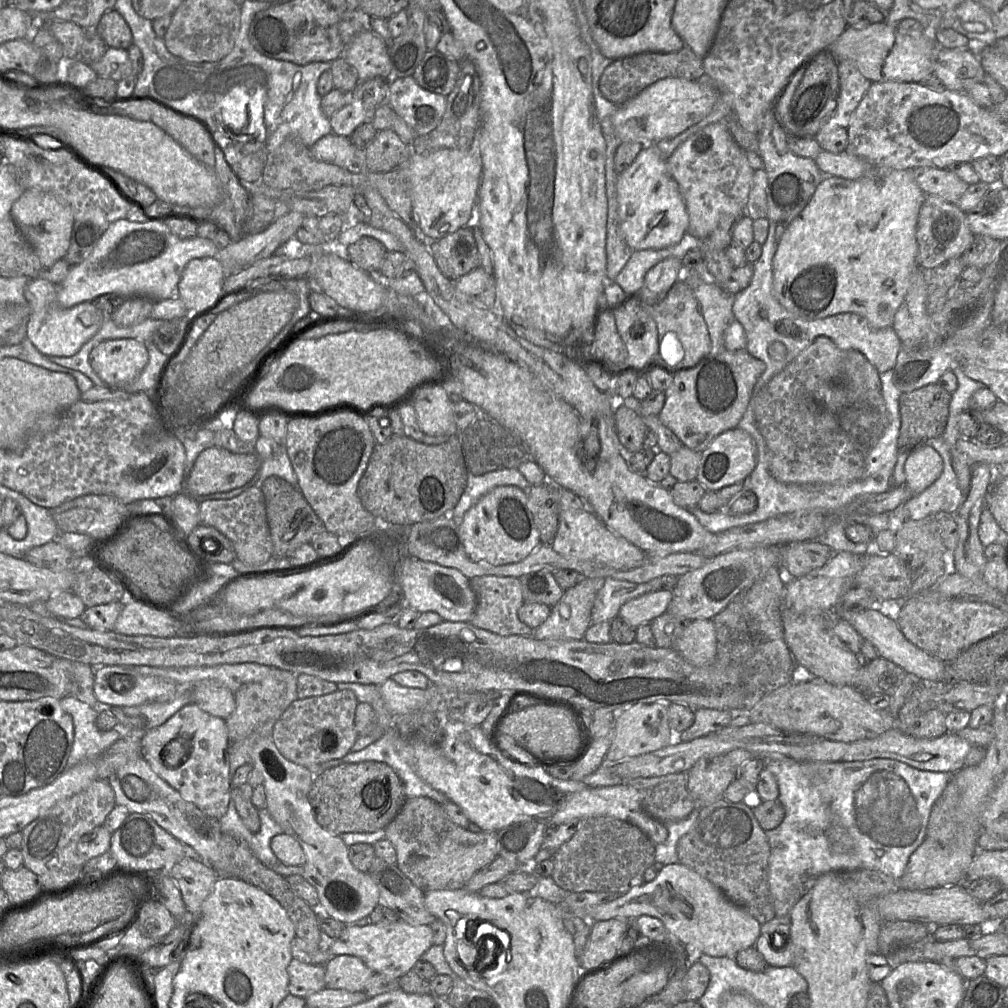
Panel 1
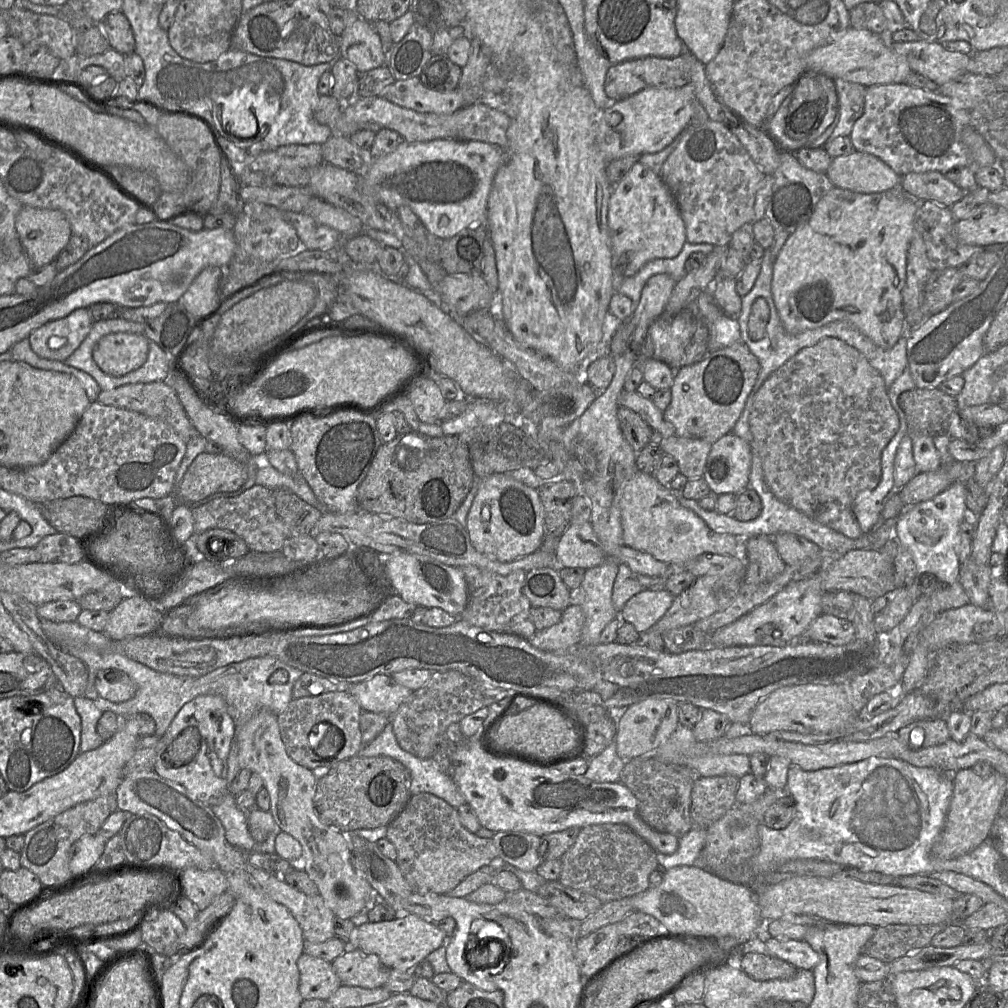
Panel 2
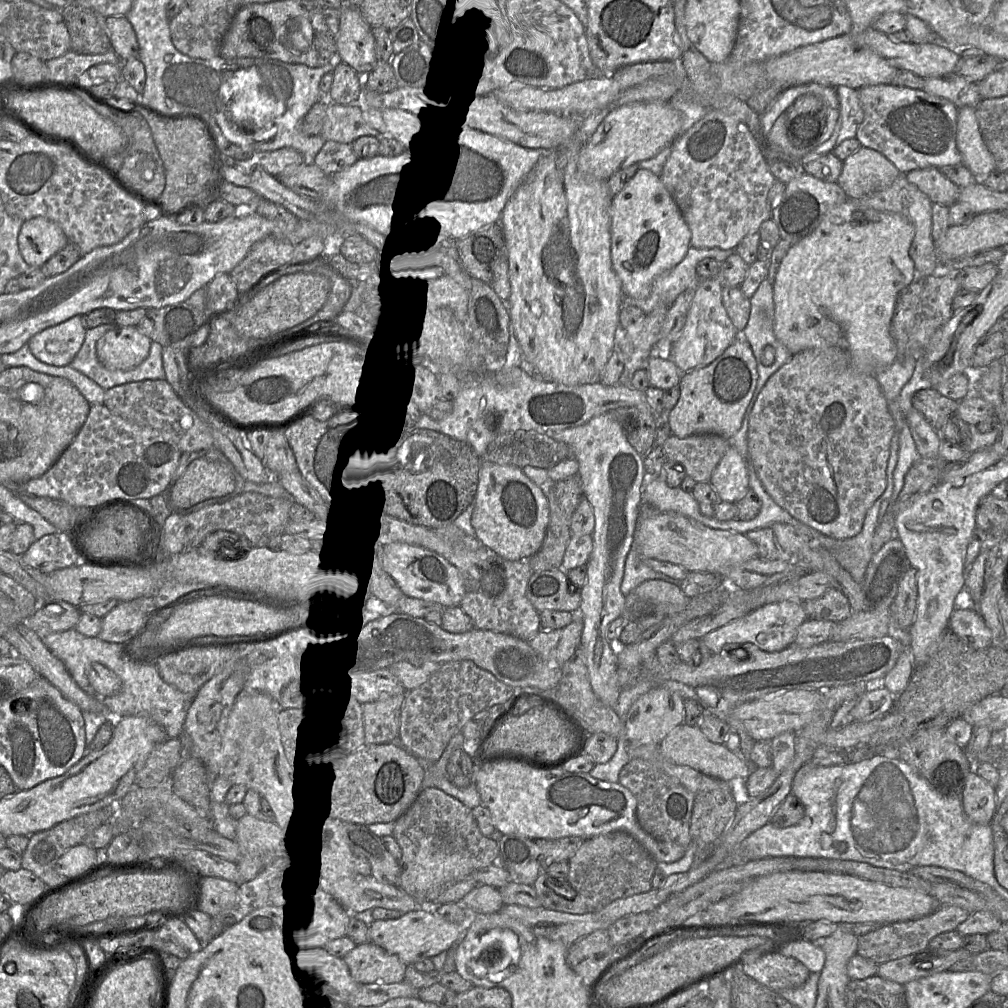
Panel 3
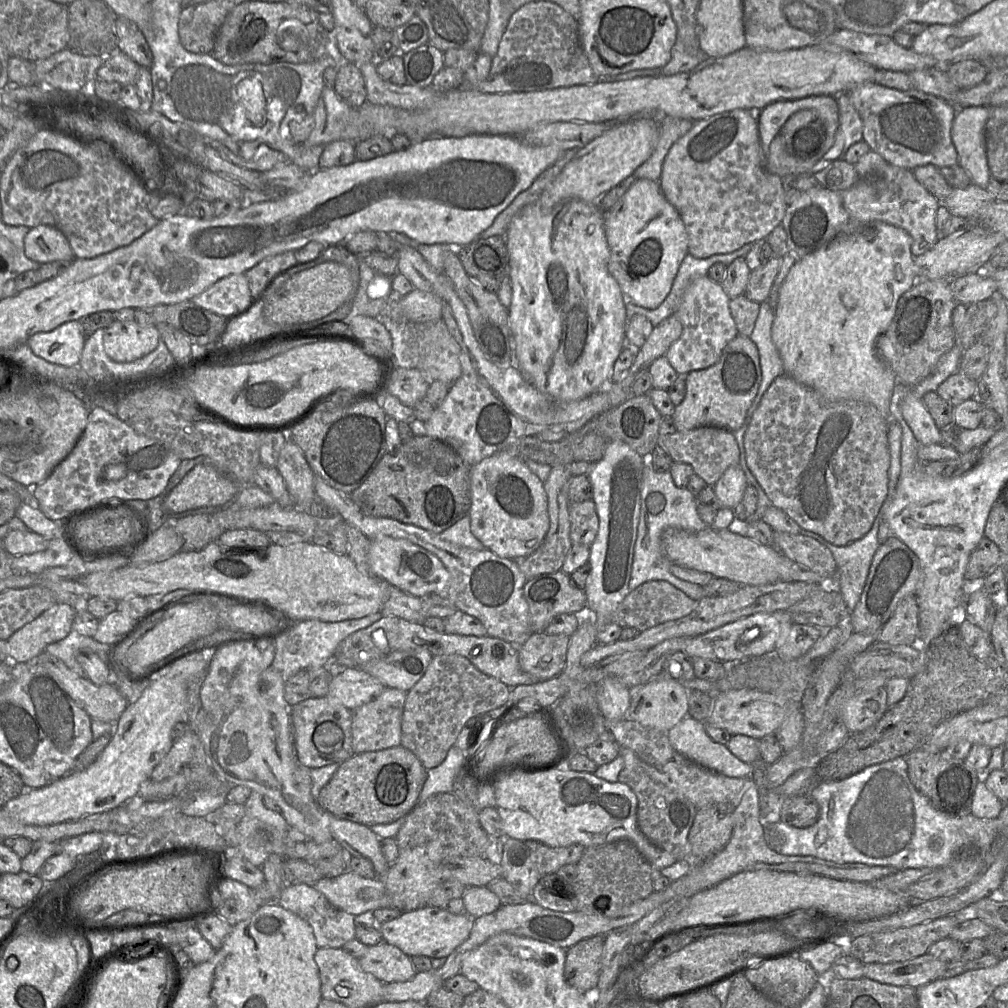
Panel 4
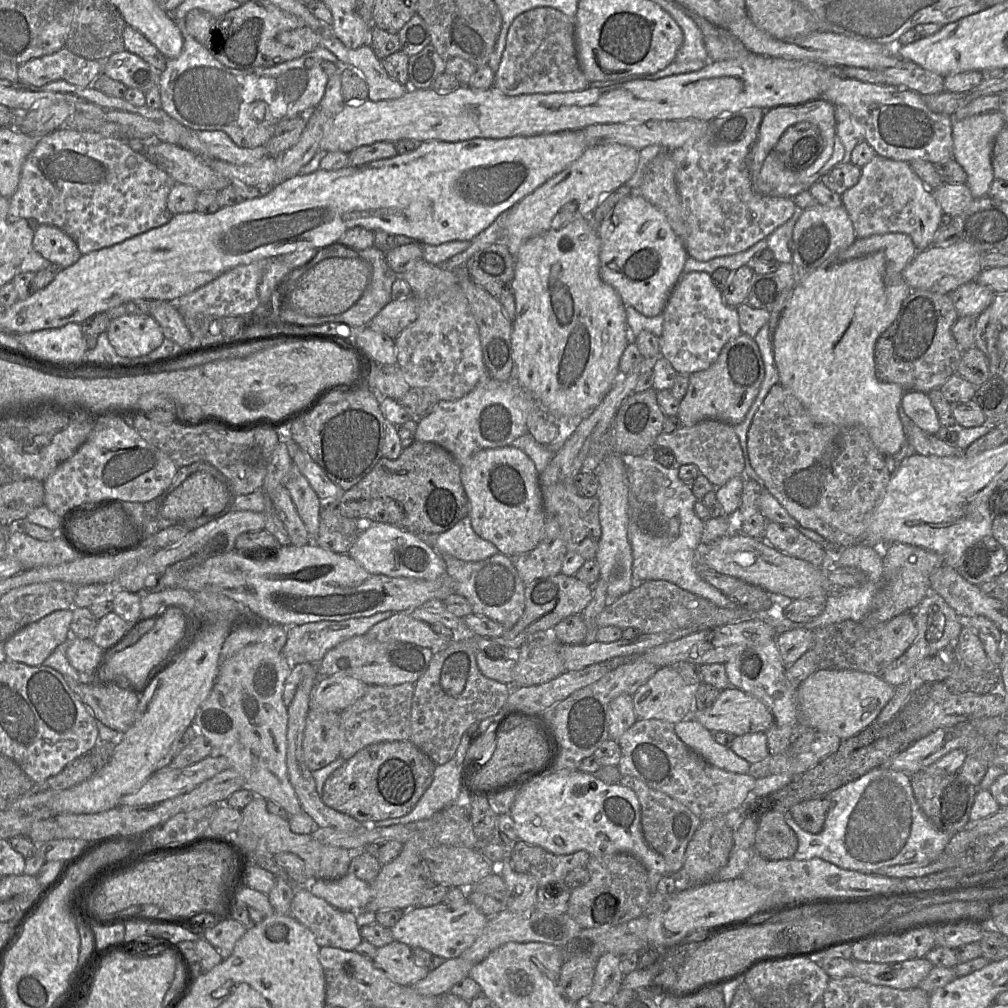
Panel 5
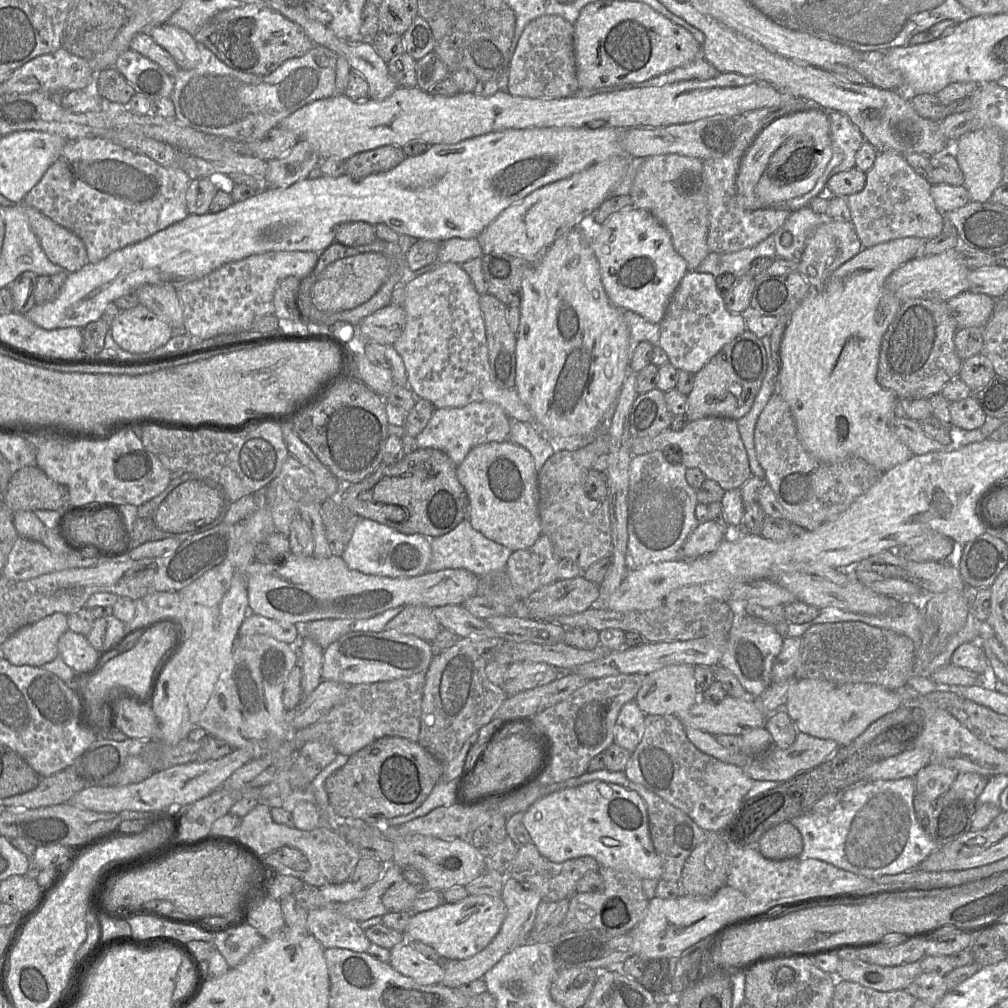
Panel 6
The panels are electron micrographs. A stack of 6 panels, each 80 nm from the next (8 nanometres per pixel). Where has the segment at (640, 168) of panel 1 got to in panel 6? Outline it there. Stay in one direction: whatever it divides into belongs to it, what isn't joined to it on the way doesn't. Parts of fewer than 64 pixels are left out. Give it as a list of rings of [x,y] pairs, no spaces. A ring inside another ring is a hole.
[[[631,205],[611,214],[598,226],[591,244],[611,303],[660,324],[672,295],[688,271],[686,260],[674,248],[665,226],[650,212]]]

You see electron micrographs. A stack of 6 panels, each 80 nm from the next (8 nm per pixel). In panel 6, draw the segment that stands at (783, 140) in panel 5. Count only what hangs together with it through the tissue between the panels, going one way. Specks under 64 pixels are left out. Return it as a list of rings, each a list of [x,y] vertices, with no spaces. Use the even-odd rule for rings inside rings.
[[[796,133],[774,152],[764,173],[774,184],[787,185],[809,177],[818,162],[814,138],[806,133]]]

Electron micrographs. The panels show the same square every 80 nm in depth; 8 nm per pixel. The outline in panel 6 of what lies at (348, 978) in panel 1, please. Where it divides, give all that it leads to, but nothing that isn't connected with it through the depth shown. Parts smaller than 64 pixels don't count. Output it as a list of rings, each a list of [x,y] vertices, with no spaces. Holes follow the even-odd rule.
[[[409,941],[390,949],[389,964],[420,985],[441,984],[444,977],[444,968],[437,962],[424,960]]]

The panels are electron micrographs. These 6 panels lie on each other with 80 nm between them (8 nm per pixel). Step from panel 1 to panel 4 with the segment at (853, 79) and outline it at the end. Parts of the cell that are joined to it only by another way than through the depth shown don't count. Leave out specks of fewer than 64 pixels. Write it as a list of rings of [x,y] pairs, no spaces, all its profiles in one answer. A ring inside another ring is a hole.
[[[848,92],[837,96],[839,106],[839,128],[837,129],[832,147],[811,169],[815,173],[827,167],[831,162],[843,159],[848,148],[863,140],[863,120],[851,102]]]

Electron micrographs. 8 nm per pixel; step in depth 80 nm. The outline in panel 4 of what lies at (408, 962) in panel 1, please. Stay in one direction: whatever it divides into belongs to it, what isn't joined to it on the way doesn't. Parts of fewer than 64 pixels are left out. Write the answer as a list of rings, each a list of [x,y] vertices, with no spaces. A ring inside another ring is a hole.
[[[425,906],[416,910],[402,912],[399,918],[378,925],[378,927],[383,942],[398,947],[410,957],[447,958],[469,938],[474,920],[473,917],[466,913],[456,915],[445,908]]]

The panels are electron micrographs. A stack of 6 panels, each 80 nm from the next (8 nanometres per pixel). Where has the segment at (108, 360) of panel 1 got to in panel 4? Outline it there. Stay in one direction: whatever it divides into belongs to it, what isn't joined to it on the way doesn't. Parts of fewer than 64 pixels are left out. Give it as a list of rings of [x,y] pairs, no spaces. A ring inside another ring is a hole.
[[[114,320],[105,328],[103,346],[110,359],[125,363],[151,353],[160,339],[160,332],[154,325],[141,326],[135,320]]]

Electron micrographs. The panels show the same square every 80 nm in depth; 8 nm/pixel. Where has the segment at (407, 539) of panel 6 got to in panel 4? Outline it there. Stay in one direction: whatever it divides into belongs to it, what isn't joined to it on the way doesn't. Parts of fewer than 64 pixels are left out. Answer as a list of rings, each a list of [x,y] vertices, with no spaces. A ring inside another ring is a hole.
[[[390,536],[373,539],[368,551],[368,563],[373,576],[407,594],[418,598],[429,594],[448,596],[450,574],[447,568],[435,554],[409,540]]]

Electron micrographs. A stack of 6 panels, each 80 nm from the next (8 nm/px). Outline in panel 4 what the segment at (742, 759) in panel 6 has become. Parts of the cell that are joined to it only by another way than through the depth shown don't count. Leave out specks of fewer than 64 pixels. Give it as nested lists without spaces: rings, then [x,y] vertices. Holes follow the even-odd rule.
[[[686,716],[667,732],[667,736],[671,746],[678,753],[708,770],[733,778],[751,775],[752,765],[737,758],[726,745],[713,741],[706,733],[703,721]]]

